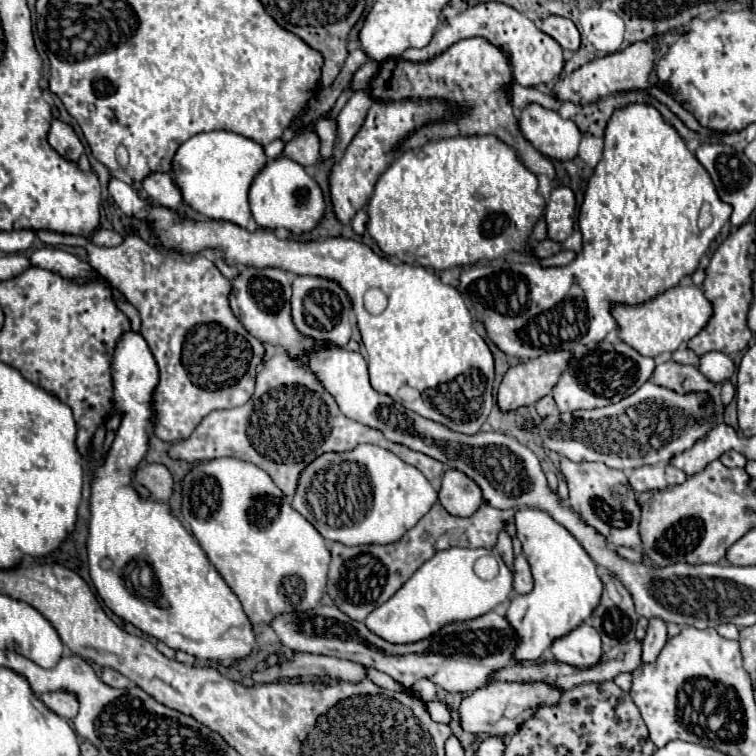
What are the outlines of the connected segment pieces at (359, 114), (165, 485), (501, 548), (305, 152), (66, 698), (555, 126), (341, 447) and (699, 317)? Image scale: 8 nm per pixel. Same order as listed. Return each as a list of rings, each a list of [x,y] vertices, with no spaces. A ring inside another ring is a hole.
[[[357,91],[345,103],[341,113],[337,115],[337,139],[335,139],[337,149],[345,151],[349,141],[355,137],[355,133],[363,125],[371,103],[373,103],[373,99],[371,99],[369,91]]]
[[[143,465],[133,475],[137,485],[143,485],[151,491],[155,499],[167,501],[173,491],[173,477],[165,465]]]
[[[503,529],[503,531],[499,533],[499,539],[497,539],[495,549],[497,549],[497,551],[499,551],[499,555],[505,559],[505,563],[511,567],[511,565],[513,565],[515,555],[513,555],[513,543],[511,543],[511,537],[509,537],[507,529]]]
[[[305,131],[301,137],[295,137],[285,145],[283,155],[299,161],[305,167],[311,167],[319,159],[319,145],[321,145],[319,135],[315,131]]]
[[[55,691],[55,693],[43,693],[39,697],[47,709],[51,709],[53,713],[57,713],[63,719],[73,719],[77,715],[77,699],[71,693],[65,691]]]
[[[533,103],[523,109],[519,125],[525,139],[529,139],[533,147],[549,159],[571,161],[577,157],[583,135],[573,121],[563,121],[557,111]]]
[[[275,349],[275,355],[263,363],[263,369],[257,375],[253,397],[241,407],[209,413],[189,439],[171,447],[169,455],[189,463],[217,457],[251,461],[267,471],[285,497],[291,499],[297,491],[301,469],[305,469],[309,461],[317,459],[321,453],[343,453],[355,449],[361,443],[373,443],[389,449],[405,463],[417,467],[429,481],[443,475],[441,461],[433,461],[433,457],[425,457],[425,453],[405,449],[405,445],[393,445],[393,441],[385,441],[385,437],[381,437],[379,429],[369,429],[367,425],[345,417],[333,401],[333,395],[309,369],[309,357],[289,357],[285,349]]]
[[[681,285],[677,290],[661,299],[657,297],[653,299],[653,297],[655,296],[638,293],[631,286],[614,303],[617,309],[615,315],[612,315],[616,331],[617,323],[619,323],[621,339],[645,357],[657,357],[661,353],[677,351],[683,343],[687,343],[697,333],[701,333],[701,329],[705,329],[705,325],[709,323],[709,319],[713,315],[713,307],[711,307],[709,299],[705,297],[703,289],[697,285]],[[629,305],[637,305],[637,307],[629,307]]]

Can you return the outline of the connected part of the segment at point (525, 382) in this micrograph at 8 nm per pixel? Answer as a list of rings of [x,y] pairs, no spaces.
[[[551,351],[551,353],[543,353],[537,359],[529,359],[525,363],[515,365],[515,367],[509,367],[509,371],[505,373],[505,377],[499,385],[499,393],[497,393],[499,409],[503,413],[509,413],[509,411],[515,411],[519,407],[535,405],[541,397],[551,393],[551,389],[555,387],[555,383],[561,377],[561,371],[567,367],[567,361],[569,361],[567,351]]]

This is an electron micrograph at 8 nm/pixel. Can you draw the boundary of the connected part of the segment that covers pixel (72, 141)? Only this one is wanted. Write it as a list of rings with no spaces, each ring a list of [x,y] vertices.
[[[53,119],[51,123],[51,131],[49,131],[49,145],[67,161],[73,161],[77,163],[81,153],[83,153],[83,145],[81,141],[77,139],[75,131],[63,123],[63,121],[57,121]]]

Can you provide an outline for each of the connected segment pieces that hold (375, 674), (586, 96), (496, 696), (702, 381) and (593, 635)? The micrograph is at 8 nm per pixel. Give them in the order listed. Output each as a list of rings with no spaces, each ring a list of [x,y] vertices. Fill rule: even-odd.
[[[367,669],[367,673],[369,673],[371,681],[373,681],[375,685],[383,687],[383,689],[393,689],[393,691],[407,691],[403,685],[399,685],[397,681],[393,681],[389,675],[385,675],[385,673],[381,673],[381,671],[375,671],[375,669]]]
[[[653,39],[653,41],[647,41],[647,43],[633,43],[633,45],[629,45],[623,51],[611,53],[607,57],[595,59],[595,61],[579,67],[579,69],[575,69],[571,75],[567,75],[565,79],[555,83],[555,87],[553,87],[555,97],[561,99],[561,101],[571,101],[571,103],[587,105],[587,103],[597,101],[599,97],[611,95],[615,91],[645,89],[645,87],[649,87],[647,75],[651,71],[651,65],[657,59],[655,57],[655,47],[657,45],[659,45],[659,39]]]
[[[493,681],[481,689],[471,691],[459,705],[459,725],[473,735],[507,735],[517,729],[535,713],[539,705],[553,705],[559,701],[561,691],[545,683],[501,683]]]
[[[667,361],[667,363],[657,365],[651,381],[655,385],[665,387],[665,389],[673,389],[675,393],[695,393],[695,391],[709,393],[715,387],[715,383],[709,381],[699,371],[699,367],[681,365],[675,361]]]
[[[583,623],[569,635],[557,639],[551,647],[551,655],[561,663],[573,665],[575,669],[591,669],[603,655],[601,637],[591,625]]]

